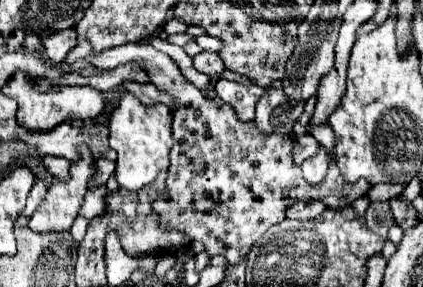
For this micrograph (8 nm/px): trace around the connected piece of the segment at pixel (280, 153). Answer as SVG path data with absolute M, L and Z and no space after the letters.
M150 44L118 46L116 50L108 50L108 54L96 54L96 58L78 60L72 66L62 64L62 72L80 70L88 64L110 70L128 60L142 66L150 82L158 90L172 94L178 102L172 122L174 146L170 150L166 188L152 204L152 212L158 214L158 226L162 230L186 234L192 244L200 242L208 256L220 254L236 264L248 254L256 238L284 220L286 206L296 200L322 200L328 208L344 208L368 192L370 186L366 180L350 184L340 178L336 164L328 168L320 184L308 184L302 178L302 170L292 162L292 136L272 134L272 138L264 138L258 134L254 122L240 122L234 110L220 102L220 98L204 98L202 92L180 74L172 58L154 50Z

